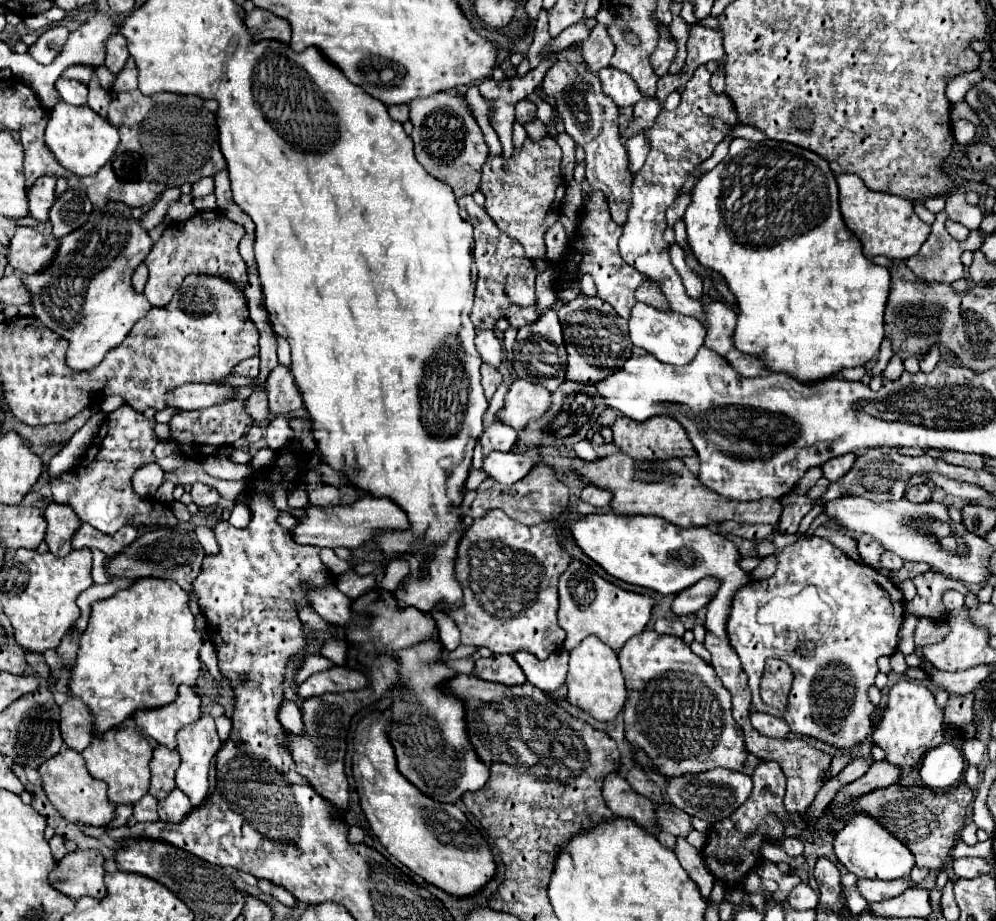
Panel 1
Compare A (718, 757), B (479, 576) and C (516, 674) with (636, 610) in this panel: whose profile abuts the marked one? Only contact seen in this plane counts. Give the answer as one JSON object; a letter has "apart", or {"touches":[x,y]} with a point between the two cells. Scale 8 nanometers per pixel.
{"A":{"touches":[631,637]},"B":{"touches":[558,604]},"C":"apart"}

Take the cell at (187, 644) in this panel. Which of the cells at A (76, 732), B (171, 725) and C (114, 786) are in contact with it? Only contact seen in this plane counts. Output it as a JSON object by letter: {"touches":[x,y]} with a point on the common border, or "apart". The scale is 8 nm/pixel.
{"A":{"touches":[88,708]},"B":{"touches":[167,702]},"C":{"touches":[106,730]}}

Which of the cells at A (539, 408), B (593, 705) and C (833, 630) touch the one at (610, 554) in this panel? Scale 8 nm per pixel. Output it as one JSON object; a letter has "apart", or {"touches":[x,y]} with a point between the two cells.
{"A":"apart","B":"apart","C":{"touches":[730,606]}}

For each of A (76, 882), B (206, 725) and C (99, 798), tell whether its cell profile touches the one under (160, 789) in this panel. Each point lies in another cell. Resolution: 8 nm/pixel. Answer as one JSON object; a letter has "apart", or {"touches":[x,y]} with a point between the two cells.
{"A":"apart","B":{"touches":[178,767]},"C":"apart"}

